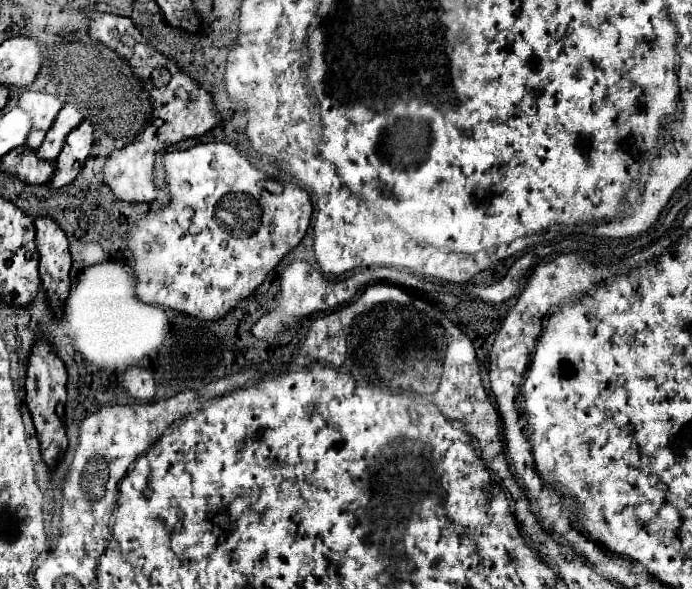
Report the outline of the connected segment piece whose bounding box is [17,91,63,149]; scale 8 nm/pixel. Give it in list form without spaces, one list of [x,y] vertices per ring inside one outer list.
[[[25,91],[19,101],[17,101],[19,109],[23,109],[25,113],[31,115],[31,133],[27,135],[27,147],[29,149],[37,149],[43,139],[45,139],[45,133],[49,131],[49,127],[53,125],[59,109],[63,107],[61,99],[55,97],[55,95],[49,95],[49,93],[35,93],[35,91]]]

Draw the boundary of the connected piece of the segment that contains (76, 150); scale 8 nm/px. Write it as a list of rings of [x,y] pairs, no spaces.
[[[83,121],[77,129],[73,129],[55,159],[55,173],[47,183],[51,189],[61,189],[69,185],[81,171],[89,151],[93,147],[93,127],[89,121]]]

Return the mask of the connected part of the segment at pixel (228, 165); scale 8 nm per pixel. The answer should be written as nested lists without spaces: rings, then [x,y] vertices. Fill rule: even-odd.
[[[199,143],[187,151],[173,151],[167,153],[163,157],[163,171],[165,171],[165,183],[169,189],[169,205],[157,211],[147,213],[141,221],[137,221],[127,235],[127,249],[133,253],[135,257],[135,279],[137,279],[137,297],[143,299],[145,303],[153,301],[159,303],[163,307],[175,309],[175,311],[183,311],[195,319],[203,319],[203,321],[217,321],[219,317],[225,317],[229,311],[233,311],[243,299],[247,299],[249,295],[255,293],[255,289],[267,279],[269,271],[275,269],[279,265],[279,261],[293,251],[299,241],[305,237],[309,223],[311,223],[311,213],[313,213],[313,205],[311,199],[307,195],[307,191],[299,189],[297,185],[283,185],[279,183],[279,193],[271,193],[269,187],[277,185],[271,183],[269,185],[269,177],[265,177],[261,171],[257,171],[233,145],[229,143]]]

